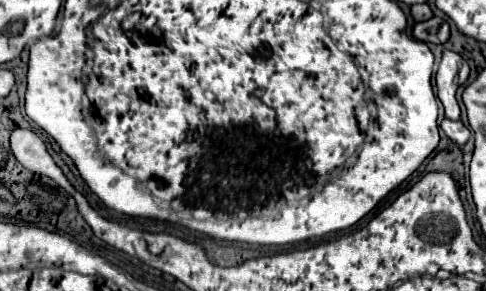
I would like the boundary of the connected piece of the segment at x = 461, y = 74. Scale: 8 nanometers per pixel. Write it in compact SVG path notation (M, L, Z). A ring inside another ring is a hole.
M444 51L436 71L436 87L438 87L438 97L446 109L446 117L452 121L460 119L456 89L468 79L468 73L470 73L470 67L458 53Z

